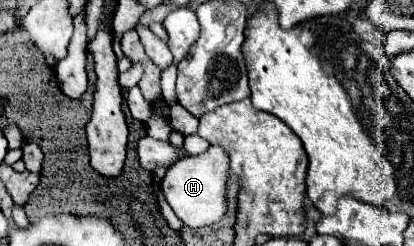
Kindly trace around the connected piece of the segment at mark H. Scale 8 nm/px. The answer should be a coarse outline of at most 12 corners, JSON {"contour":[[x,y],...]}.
{"contour":[[221,146],[185,156],[163,178],[177,218],[191,228],[219,222],[229,154]]}

